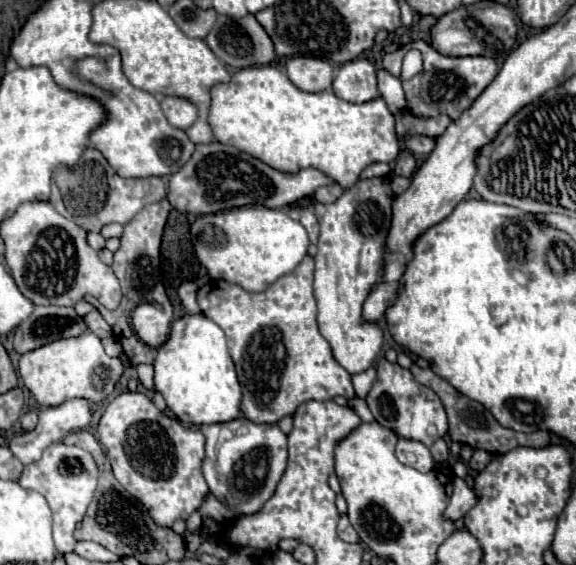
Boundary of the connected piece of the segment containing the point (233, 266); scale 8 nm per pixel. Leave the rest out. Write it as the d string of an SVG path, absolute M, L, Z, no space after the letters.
M243 206L211 216L197 216L191 224L193 248L199 262L215 280L239 284L247 292L263 292L283 274L289 274L307 254L305 228L285 212L267 206Z

